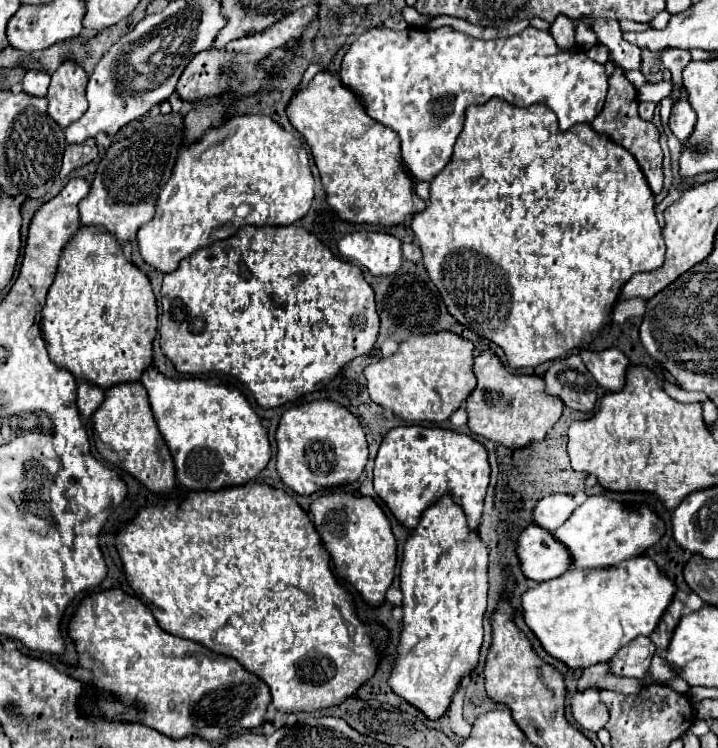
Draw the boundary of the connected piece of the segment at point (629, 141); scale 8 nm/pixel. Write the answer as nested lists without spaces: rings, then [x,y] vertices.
[[[614,69],[614,73],[608,77],[608,97],[606,97],[606,103],[604,103],[604,109],[598,113],[598,117],[592,121],[592,127],[598,131],[598,133],[606,133],[612,141],[620,143],[622,147],[626,147],[638,161],[638,165],[642,167],[644,175],[646,175],[646,181],[652,189],[654,195],[658,195],[664,187],[664,173],[662,173],[662,147],[660,147],[660,141],[658,141],[658,129],[654,123],[650,121],[644,121],[640,115],[638,115],[638,93],[636,93],[636,87],[626,79],[624,71],[622,69]]]

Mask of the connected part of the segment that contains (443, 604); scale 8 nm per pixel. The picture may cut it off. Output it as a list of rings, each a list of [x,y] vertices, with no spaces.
[[[450,495],[440,497],[430,505],[418,527],[410,531],[410,537],[404,545],[404,557],[400,567],[400,589],[404,593],[404,617],[402,617],[402,635],[398,647],[398,661],[390,675],[390,687],[396,695],[404,697],[408,703],[424,711],[430,719],[438,719],[446,713],[452,695],[462,681],[478,665],[478,653],[482,645],[482,619],[486,611],[488,595],[488,547],[476,531],[468,527],[466,513],[452,501]]]

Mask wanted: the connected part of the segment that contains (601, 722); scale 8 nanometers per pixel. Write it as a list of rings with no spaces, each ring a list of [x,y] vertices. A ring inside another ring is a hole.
[[[588,689],[572,697],[572,715],[580,727],[588,731],[600,731],[608,721],[608,709],[598,697],[598,689]]]

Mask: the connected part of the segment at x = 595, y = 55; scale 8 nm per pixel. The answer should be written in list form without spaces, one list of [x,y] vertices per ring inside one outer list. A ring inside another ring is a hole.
[[[602,43],[594,45],[594,47],[592,47],[592,49],[588,49],[586,53],[588,53],[588,57],[590,57],[590,59],[594,59],[596,63],[606,63],[606,61],[608,61],[608,55],[610,55],[610,53],[608,53],[608,49],[606,49],[606,47],[602,47]]]

